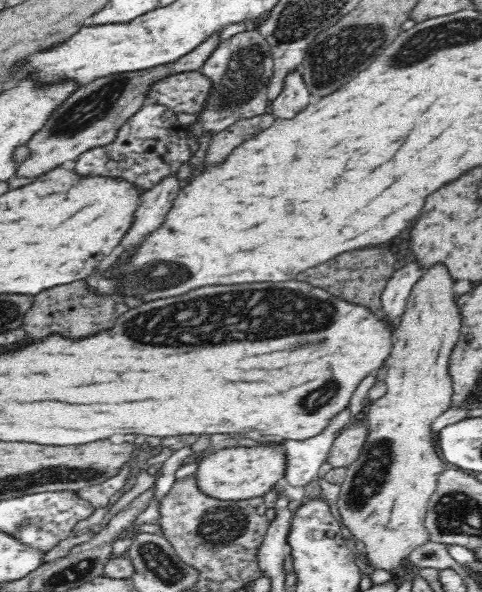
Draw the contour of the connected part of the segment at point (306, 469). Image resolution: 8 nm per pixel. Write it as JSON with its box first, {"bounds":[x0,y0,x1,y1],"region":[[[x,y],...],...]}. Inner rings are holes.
{"bounds":[282,408,352,486],"region":[[[349,408],[330,420],[330,426],[314,438],[302,441],[282,442],[286,451],[286,479],[290,485],[304,486],[316,480],[318,468],[327,461],[332,443],[337,437],[335,432],[352,422]]]}

